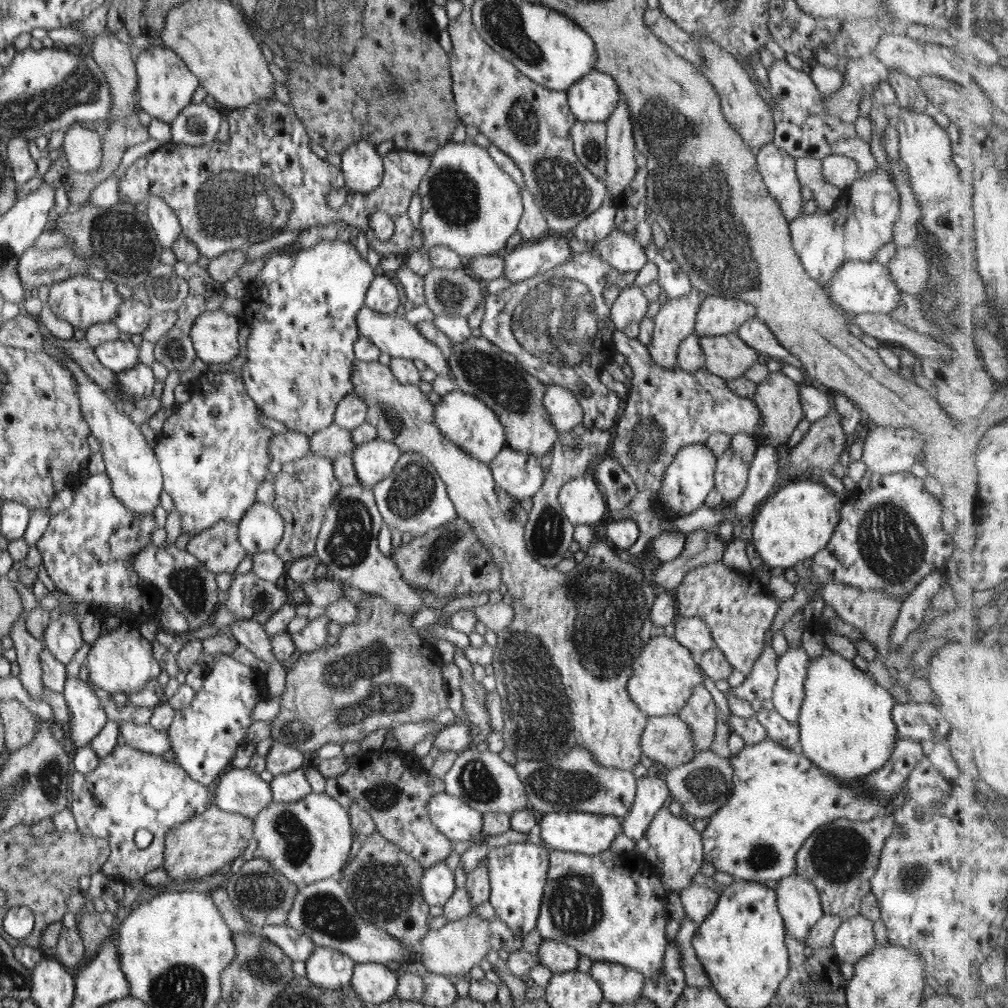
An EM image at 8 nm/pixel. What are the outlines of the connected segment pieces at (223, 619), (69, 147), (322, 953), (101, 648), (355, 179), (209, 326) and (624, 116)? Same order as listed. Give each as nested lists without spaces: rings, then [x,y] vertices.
[[[252,571],[247,574],[235,573],[234,579],[230,583],[228,599],[224,603],[219,602],[215,611],[215,616],[211,620],[212,626],[224,628],[231,626],[238,619],[252,619],[258,622],[266,622],[281,606],[291,603],[285,589],[279,583],[271,583],[258,578]]]
[[[76,123],[67,127],[63,148],[74,174],[96,171],[102,164],[101,130],[95,125]]]
[[[315,947],[305,964],[306,978],[329,992],[346,989],[351,984],[355,962],[338,949]]]
[[[125,623],[99,635],[85,659],[85,666],[89,670],[88,680],[91,684],[107,690],[112,695],[138,692],[162,671],[154,658],[152,643],[144,639],[138,629]]]
[[[364,139],[353,142],[341,155],[340,169],[350,192],[373,191],[383,177],[383,156]]]
[[[221,309],[200,314],[190,333],[198,358],[208,365],[236,359],[240,352],[238,327],[237,318]]]
[[[621,97],[613,113],[605,120],[607,126],[607,180],[608,198],[614,202],[631,183],[638,165],[634,157],[633,122],[628,103]]]

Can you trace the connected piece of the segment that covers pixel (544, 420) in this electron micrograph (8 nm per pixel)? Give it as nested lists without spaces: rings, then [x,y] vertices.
[[[471,336],[464,342],[454,343],[447,361],[456,388],[479,398],[495,412],[504,427],[506,446],[539,458],[551,452],[560,432],[552,424],[543,403],[547,386],[528,374],[511,354],[494,346],[487,338]]]

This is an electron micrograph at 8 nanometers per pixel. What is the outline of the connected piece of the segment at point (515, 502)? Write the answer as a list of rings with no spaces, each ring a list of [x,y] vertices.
[[[355,359],[352,367],[352,385],[354,386],[354,394],[357,394],[366,403],[366,420],[377,430],[377,437],[386,442],[393,442],[402,453],[420,453],[424,455],[437,468],[440,478],[447,486],[447,493],[453,502],[455,511],[460,518],[464,518],[466,522],[476,531],[478,538],[482,544],[493,554],[493,561],[500,569],[501,578],[508,588],[508,598],[512,598],[512,610],[515,612],[512,624],[502,630],[500,639],[497,642],[496,652],[493,664],[496,669],[492,674],[492,678],[496,680],[496,691],[500,694],[500,700],[503,702],[504,711],[504,731],[500,732],[504,739],[504,746],[511,750],[517,756],[517,761],[522,760],[556,760],[556,758],[564,758],[564,754],[568,754],[570,750],[580,748],[580,750],[588,750],[588,754],[592,754],[592,758],[596,760],[598,766],[612,769],[624,769],[632,771],[637,764],[640,763],[641,754],[641,735],[647,724],[647,716],[642,713],[640,707],[629,696],[627,689],[628,679],[631,677],[634,661],[638,658],[641,650],[650,642],[654,635],[655,624],[651,619],[651,608],[659,593],[646,570],[640,565],[635,564],[633,559],[629,559],[621,554],[612,544],[606,540],[604,536],[604,528],[601,524],[593,526],[595,533],[589,543],[589,548],[582,562],[568,573],[561,573],[560,570],[546,568],[538,564],[535,558],[528,552],[525,545],[525,528],[528,523],[528,514],[522,509],[520,500],[508,494],[501,489],[493,479],[491,468],[485,462],[474,458],[470,453],[465,453],[464,449],[455,445],[445,434],[437,427],[433,421],[435,406],[428,399],[426,394],[422,393],[418,386],[404,386],[393,376],[390,367],[384,366],[380,361],[364,362]]]

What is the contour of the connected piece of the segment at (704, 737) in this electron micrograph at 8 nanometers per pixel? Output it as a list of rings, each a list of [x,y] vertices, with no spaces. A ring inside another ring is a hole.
[[[695,685],[692,696],[679,710],[679,718],[690,726],[694,745],[700,752],[710,750],[716,736],[716,702],[704,685]]]

